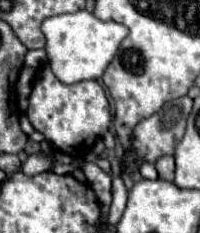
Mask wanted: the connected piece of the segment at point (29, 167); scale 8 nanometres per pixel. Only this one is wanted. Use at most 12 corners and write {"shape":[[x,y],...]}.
{"shape":[[35,153],[23,163],[23,173],[49,171],[53,161]]}

